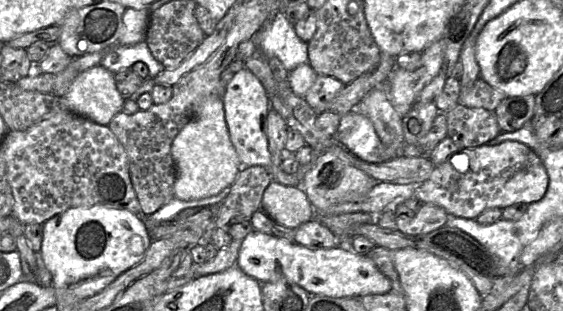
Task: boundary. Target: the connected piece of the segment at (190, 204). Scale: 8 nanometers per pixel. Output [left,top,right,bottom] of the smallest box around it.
[144,186,231,233]

